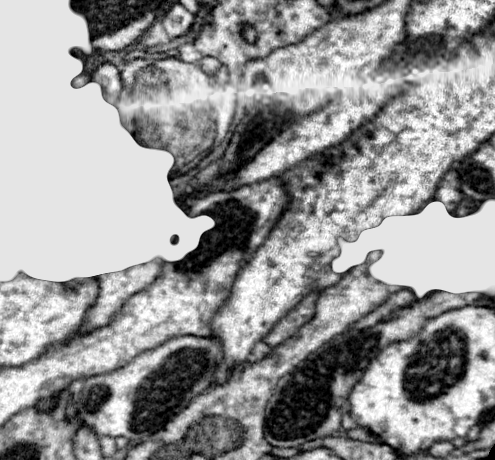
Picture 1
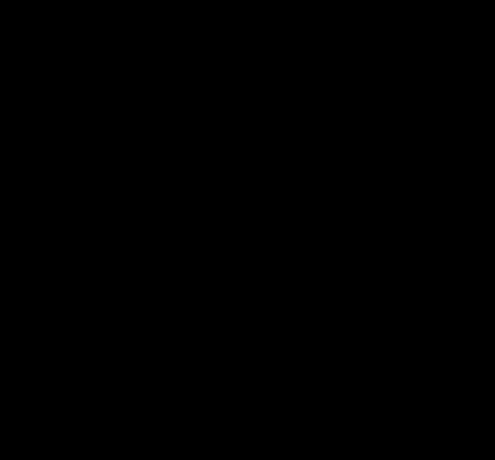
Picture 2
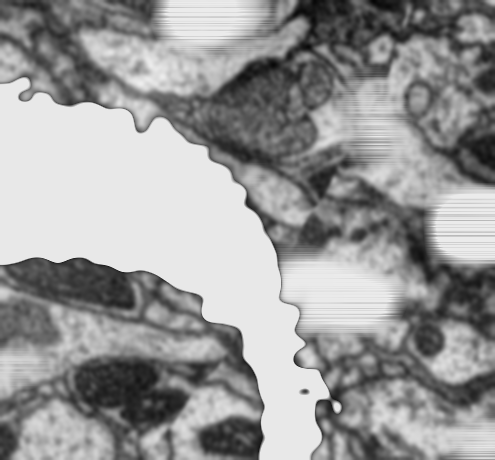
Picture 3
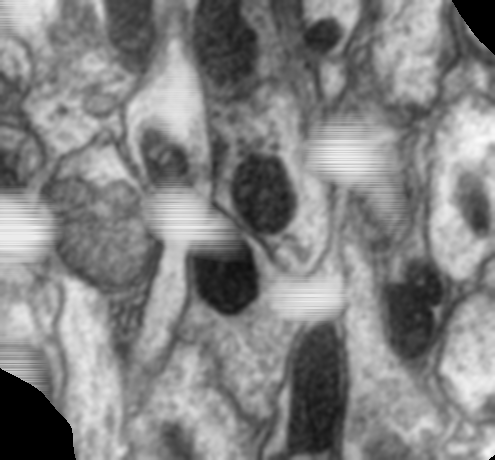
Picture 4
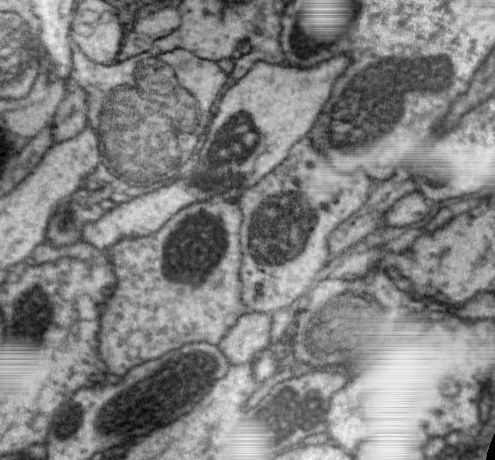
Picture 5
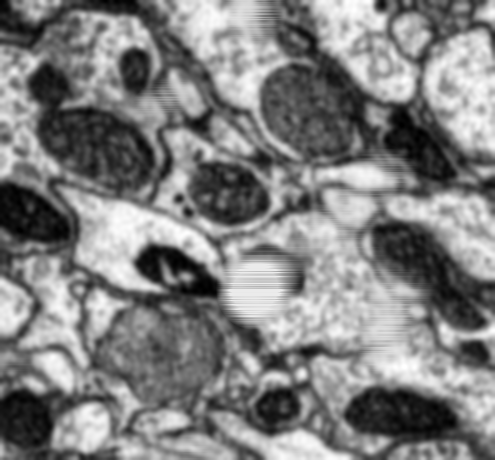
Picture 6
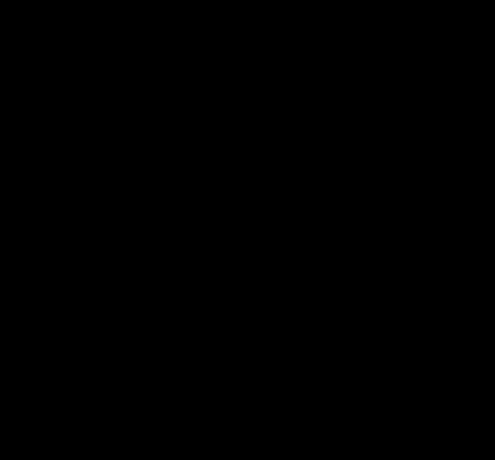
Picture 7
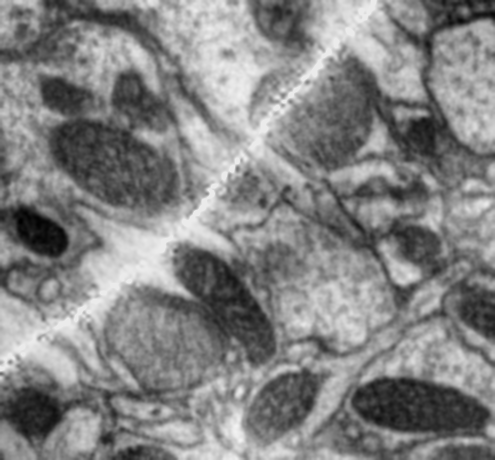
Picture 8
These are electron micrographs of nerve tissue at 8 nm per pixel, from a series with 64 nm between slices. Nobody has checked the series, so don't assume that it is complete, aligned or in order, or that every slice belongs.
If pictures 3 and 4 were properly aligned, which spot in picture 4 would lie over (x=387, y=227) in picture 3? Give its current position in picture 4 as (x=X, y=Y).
(x=230, y=100)

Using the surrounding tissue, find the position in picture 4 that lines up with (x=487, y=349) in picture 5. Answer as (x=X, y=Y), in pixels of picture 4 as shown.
(x=489, y=110)

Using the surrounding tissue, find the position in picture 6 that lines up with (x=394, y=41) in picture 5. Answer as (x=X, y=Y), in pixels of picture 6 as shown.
(x=17, y=135)

